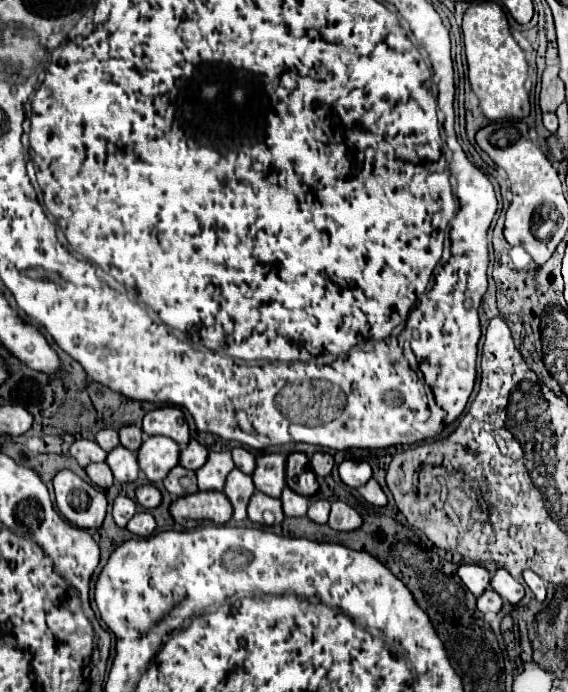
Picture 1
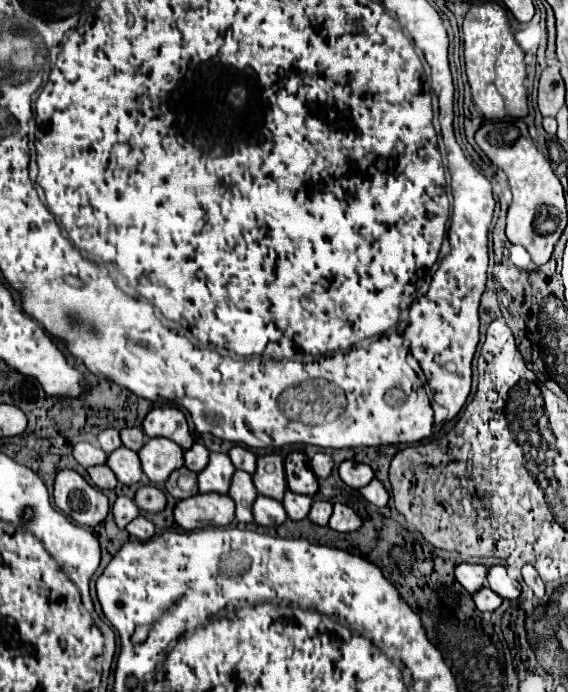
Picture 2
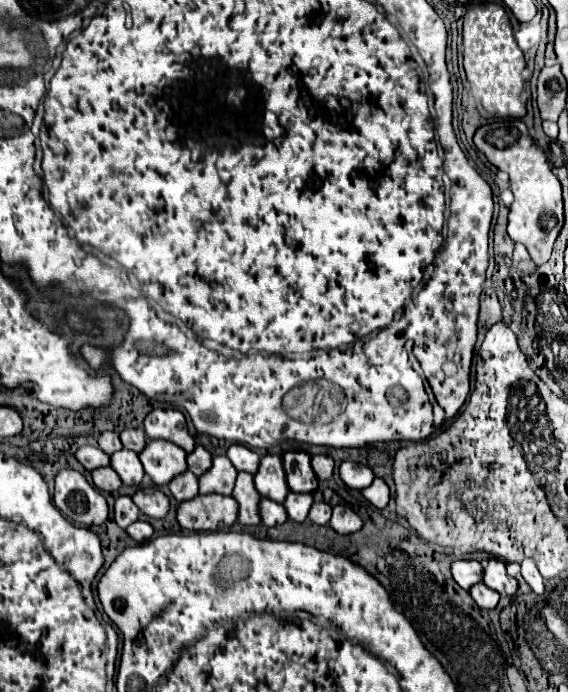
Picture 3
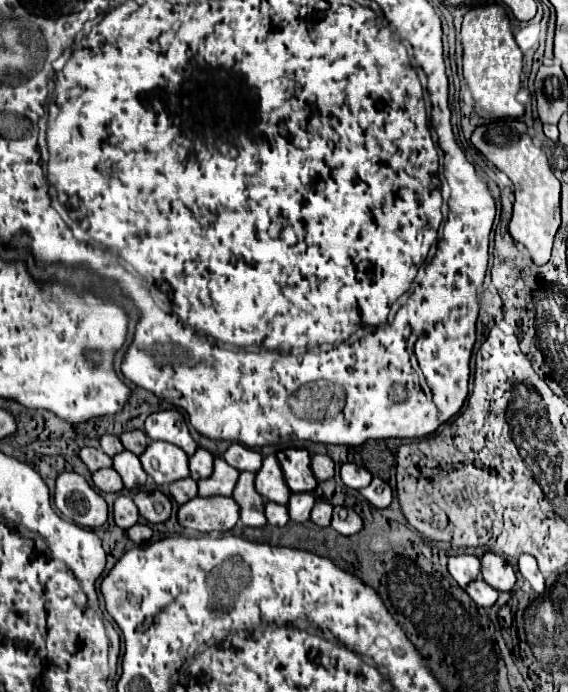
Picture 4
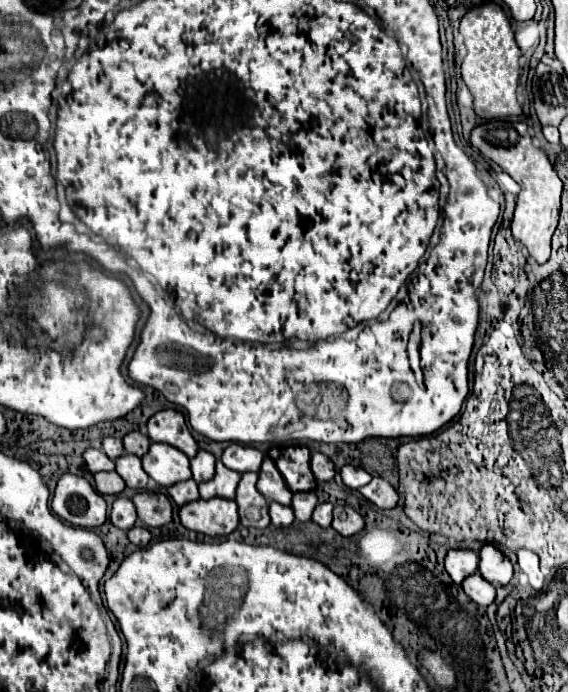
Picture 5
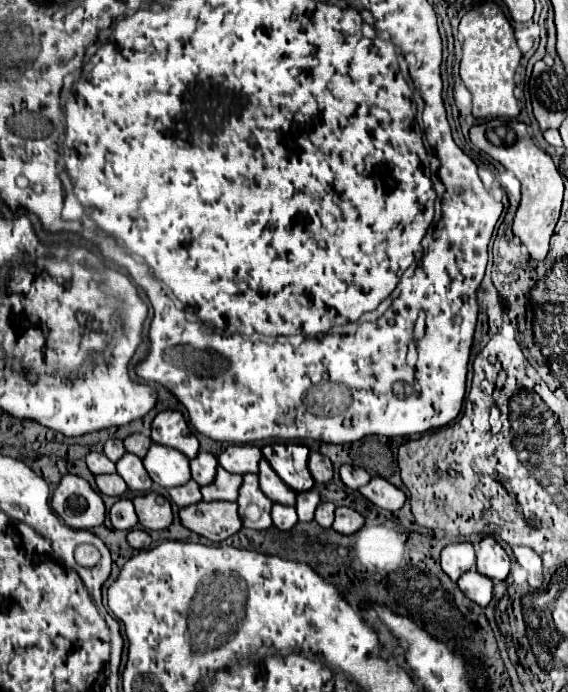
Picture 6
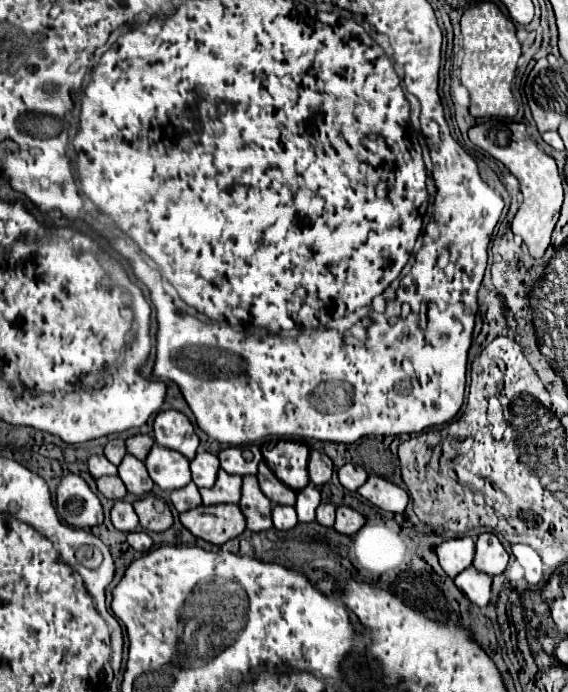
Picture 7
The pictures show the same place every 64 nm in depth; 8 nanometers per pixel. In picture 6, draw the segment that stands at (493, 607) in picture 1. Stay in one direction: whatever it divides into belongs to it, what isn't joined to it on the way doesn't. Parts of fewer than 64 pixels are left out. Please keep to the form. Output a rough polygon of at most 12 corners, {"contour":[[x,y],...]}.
{"contour":[[476,570],[462,574],[458,586],[470,600],[486,608],[492,580]]}

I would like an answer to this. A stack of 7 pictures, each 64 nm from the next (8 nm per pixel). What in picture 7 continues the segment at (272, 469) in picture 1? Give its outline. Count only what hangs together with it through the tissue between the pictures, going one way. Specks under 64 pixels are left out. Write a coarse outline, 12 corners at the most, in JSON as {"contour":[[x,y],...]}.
{"contour":[[266,462],[258,464],[262,492],[274,504],[294,506],[296,492]]}

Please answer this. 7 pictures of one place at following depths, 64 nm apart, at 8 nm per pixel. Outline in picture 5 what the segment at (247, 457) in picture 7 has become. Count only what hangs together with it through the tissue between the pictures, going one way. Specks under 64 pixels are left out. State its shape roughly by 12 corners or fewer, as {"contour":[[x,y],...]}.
{"contour":[[230,444],[222,458],[228,468],[260,472],[262,452]]}

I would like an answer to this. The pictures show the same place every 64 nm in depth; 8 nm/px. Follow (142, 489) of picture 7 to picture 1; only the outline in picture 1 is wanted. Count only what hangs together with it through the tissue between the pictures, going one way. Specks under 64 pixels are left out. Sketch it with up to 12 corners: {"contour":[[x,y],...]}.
{"contour":[[122,444],[108,452],[106,464],[118,482],[138,478],[136,454]]}

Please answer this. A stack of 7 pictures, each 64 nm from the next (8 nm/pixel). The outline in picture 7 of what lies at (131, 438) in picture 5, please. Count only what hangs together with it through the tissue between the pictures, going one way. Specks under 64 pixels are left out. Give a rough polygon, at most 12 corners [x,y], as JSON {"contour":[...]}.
{"contour":[[148,434],[126,438],[128,452],[144,460],[154,438]]}

